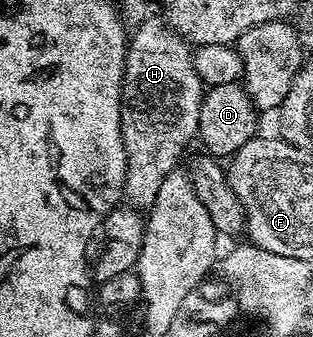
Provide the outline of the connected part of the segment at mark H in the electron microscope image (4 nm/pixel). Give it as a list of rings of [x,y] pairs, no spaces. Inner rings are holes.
[[[162,19],[147,20],[130,33],[121,94],[121,138],[127,159],[123,200],[130,207],[150,210],[161,182],[176,171],[187,143],[198,137],[204,91],[193,66],[192,45]]]

